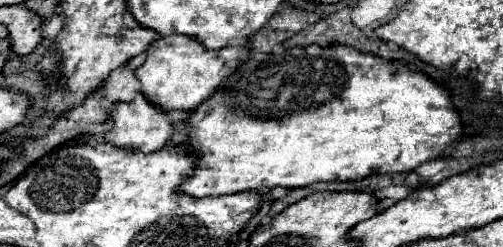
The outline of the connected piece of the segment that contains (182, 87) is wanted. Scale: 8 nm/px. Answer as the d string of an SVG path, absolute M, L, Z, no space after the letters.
M164 36L150 44L146 50L146 62L136 70L136 78L142 82L142 92L148 100L164 110L194 110L202 100L214 94L216 86L242 66L242 60L250 56L250 46L226 46L222 50L206 50L200 42L186 36Z

